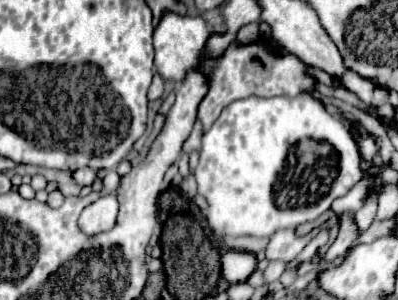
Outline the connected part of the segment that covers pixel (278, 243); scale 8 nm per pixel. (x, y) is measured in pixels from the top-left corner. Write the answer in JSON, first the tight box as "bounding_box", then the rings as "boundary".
{"bounding_box":[267,230,307,262],"boundary":[[[279,230],[271,236],[267,244],[267,260],[291,262],[307,244],[307,238],[295,236],[293,230]]]}

